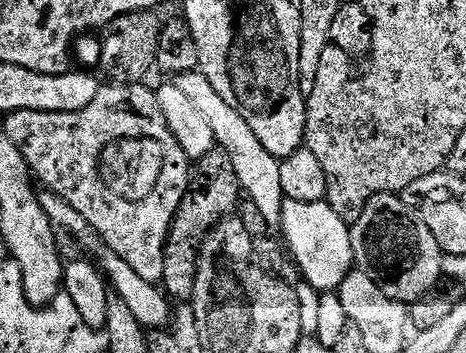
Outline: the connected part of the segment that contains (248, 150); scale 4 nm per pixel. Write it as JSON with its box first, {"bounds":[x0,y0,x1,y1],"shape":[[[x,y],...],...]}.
{"bounds":[172,73,284,228],"shape":[[[202,73],[177,75],[172,84],[176,88],[180,88],[180,92],[184,92],[184,96],[188,96],[188,100],[192,100],[192,104],[196,104],[198,111],[204,115],[204,121],[212,128],[215,143],[221,150],[228,152],[232,165],[236,167],[238,185],[244,191],[245,197],[247,194],[254,201],[255,208],[262,213],[262,218],[268,225],[274,226],[274,228],[281,227],[284,199],[280,188],[279,159],[274,158],[272,152],[268,152],[268,148],[264,148],[264,144],[260,144],[256,132],[252,132],[252,128],[248,128],[248,120],[244,120],[244,116],[240,116],[240,112],[236,112],[236,108],[232,108],[232,104],[224,104],[220,92],[216,92],[216,88],[212,88],[212,84],[208,84],[208,80]]]}

